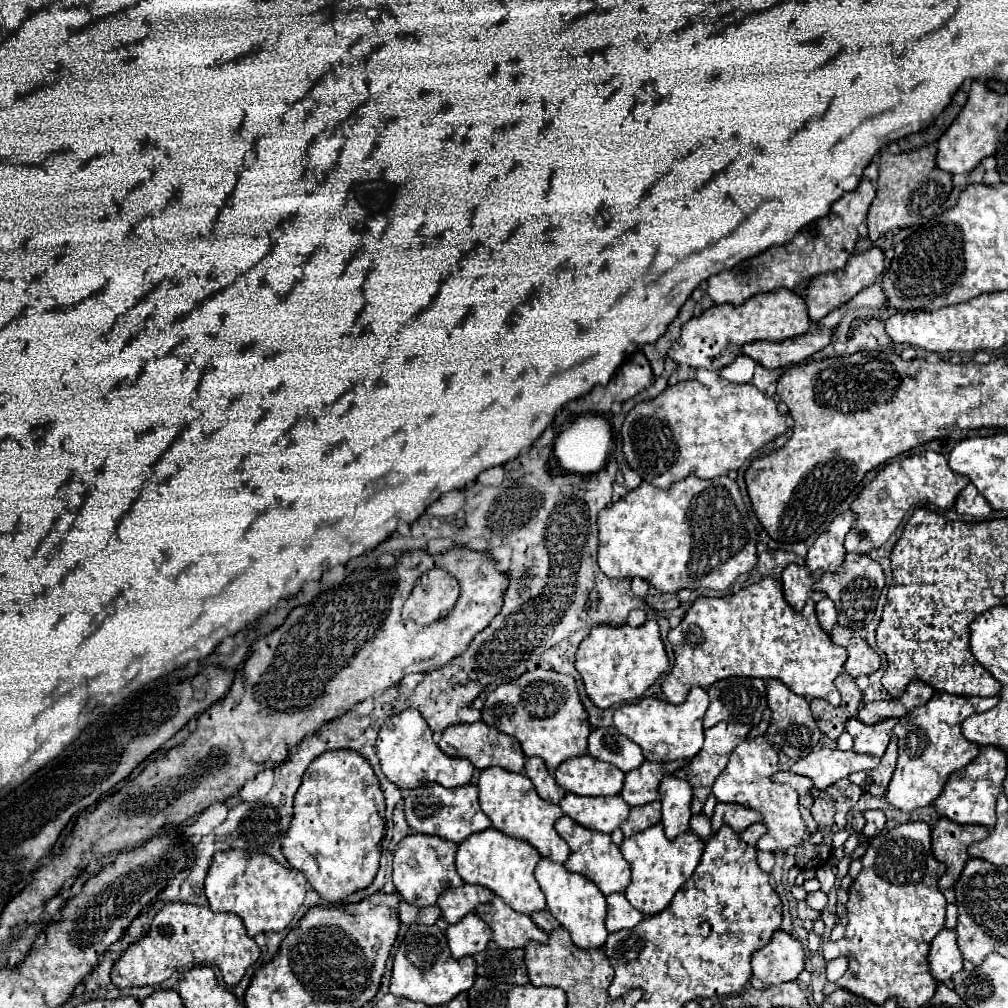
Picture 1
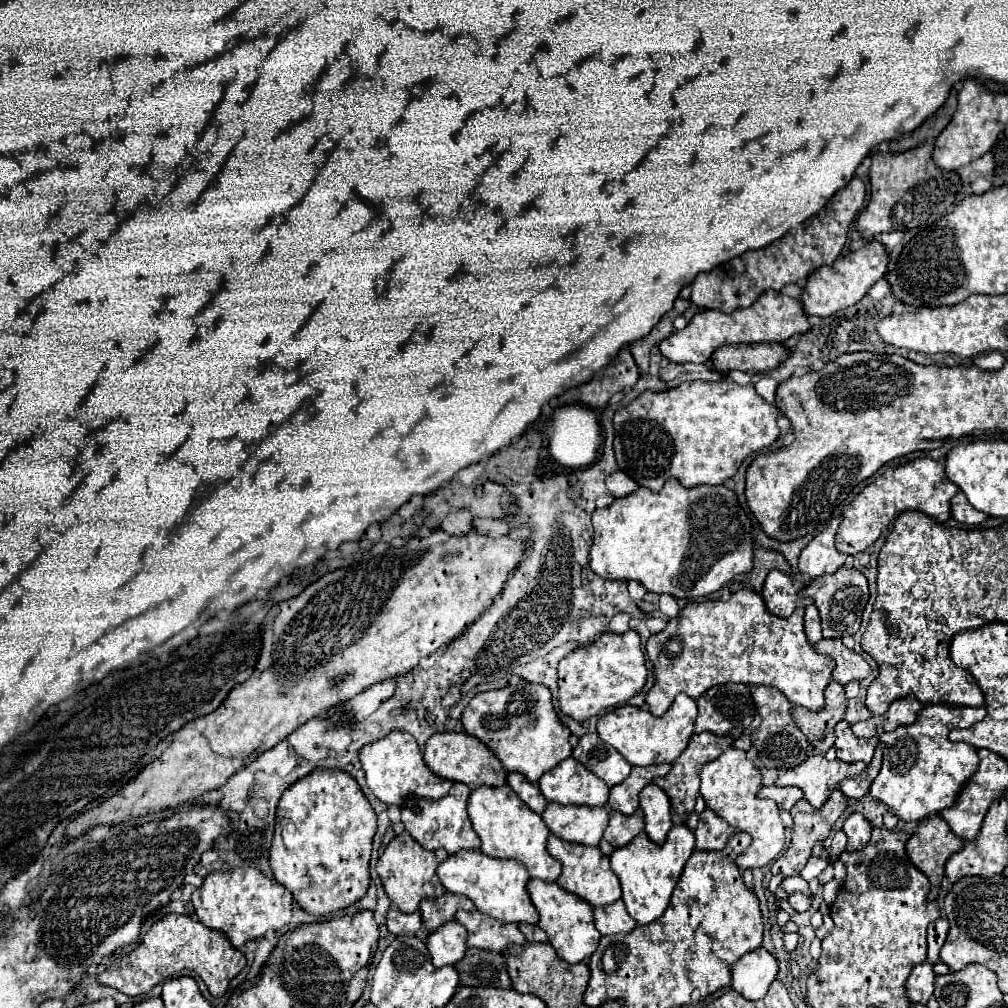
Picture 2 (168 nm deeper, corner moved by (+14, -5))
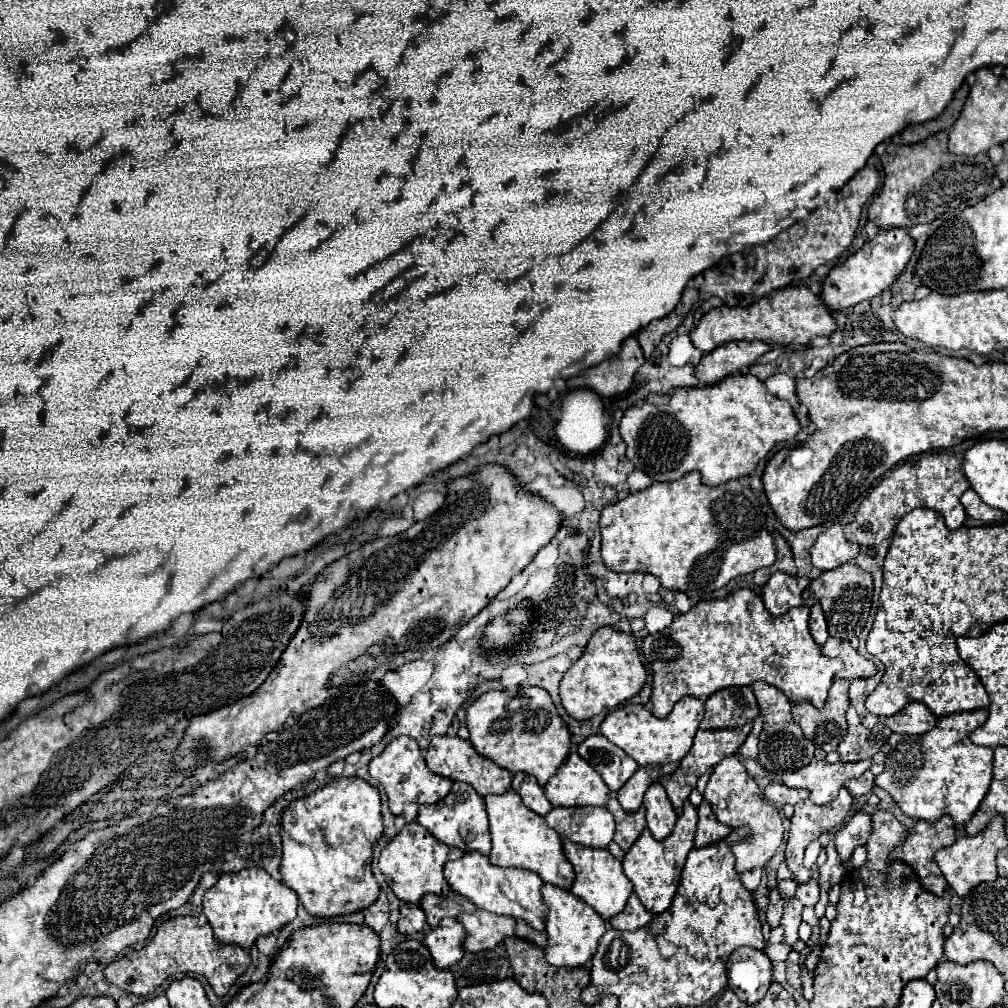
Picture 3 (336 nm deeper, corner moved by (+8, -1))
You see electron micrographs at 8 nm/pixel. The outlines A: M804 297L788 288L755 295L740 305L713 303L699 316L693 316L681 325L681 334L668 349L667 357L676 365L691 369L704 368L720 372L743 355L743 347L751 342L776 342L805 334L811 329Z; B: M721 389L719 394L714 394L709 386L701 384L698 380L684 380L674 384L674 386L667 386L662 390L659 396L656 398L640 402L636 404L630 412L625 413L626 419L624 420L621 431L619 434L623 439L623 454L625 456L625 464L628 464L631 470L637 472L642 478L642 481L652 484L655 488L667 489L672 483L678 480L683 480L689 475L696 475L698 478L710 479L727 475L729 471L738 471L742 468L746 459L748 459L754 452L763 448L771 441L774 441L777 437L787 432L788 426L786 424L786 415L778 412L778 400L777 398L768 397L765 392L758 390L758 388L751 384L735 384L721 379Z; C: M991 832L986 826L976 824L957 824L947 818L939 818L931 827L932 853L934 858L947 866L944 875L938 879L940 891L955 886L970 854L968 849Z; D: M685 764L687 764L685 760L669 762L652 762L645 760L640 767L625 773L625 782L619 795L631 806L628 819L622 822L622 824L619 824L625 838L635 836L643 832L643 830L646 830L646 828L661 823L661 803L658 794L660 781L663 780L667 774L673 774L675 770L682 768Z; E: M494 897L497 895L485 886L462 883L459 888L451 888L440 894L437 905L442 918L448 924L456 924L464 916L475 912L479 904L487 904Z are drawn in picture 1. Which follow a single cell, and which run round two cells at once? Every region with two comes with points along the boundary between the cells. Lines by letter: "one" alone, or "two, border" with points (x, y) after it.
A: one
B: one
C: one
D: two, border (658, 799), (644, 803), (631, 807)
E: one

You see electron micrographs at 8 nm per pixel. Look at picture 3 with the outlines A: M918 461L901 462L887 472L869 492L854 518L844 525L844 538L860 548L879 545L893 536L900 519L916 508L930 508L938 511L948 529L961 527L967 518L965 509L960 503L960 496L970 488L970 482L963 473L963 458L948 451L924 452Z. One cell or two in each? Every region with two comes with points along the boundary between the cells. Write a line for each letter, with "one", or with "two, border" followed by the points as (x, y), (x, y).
A: one

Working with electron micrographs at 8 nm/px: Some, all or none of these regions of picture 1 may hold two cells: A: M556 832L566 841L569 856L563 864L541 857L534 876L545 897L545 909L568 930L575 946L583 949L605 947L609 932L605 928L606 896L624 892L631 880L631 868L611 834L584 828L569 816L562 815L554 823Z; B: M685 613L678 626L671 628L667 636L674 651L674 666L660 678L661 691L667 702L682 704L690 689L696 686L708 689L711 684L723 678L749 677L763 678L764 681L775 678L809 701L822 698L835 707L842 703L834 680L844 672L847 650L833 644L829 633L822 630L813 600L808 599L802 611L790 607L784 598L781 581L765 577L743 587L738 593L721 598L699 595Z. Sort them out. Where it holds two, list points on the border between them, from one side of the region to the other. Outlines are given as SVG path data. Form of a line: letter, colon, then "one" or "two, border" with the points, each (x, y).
A: two, border (563, 864), (570, 871), (582, 873), (595, 884), (605, 897)
B: one

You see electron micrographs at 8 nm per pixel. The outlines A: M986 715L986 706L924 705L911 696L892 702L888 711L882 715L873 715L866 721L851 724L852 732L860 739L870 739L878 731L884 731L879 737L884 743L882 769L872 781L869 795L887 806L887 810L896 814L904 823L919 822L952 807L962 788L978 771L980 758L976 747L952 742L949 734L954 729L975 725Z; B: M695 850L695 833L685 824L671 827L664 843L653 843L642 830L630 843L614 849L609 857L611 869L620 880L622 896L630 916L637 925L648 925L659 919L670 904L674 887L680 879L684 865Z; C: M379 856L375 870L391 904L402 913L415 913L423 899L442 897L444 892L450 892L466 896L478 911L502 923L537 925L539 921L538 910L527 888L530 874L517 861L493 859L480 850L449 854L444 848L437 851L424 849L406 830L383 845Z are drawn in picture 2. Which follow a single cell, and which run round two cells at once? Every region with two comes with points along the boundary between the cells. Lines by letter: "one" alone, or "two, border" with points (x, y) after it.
A: two, border (924, 705), (912, 723), (900, 725), (893, 730), (884, 732)
B: one
C: two, border (449, 855), (435, 869), (435, 875), (445, 891)

